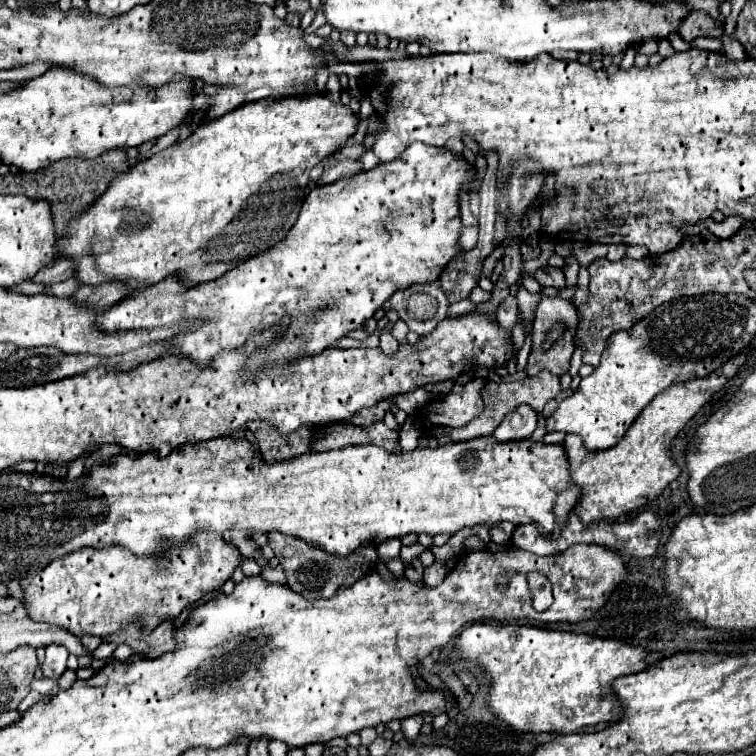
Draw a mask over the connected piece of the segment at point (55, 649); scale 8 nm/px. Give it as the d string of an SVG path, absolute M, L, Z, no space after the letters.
M46 645L46 661L42 665L44 677L60 677L66 671L68 651L62 645Z

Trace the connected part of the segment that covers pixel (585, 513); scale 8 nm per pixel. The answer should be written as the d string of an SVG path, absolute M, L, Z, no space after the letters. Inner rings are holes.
M742 353L734 355L704 379L690 379L668 387L650 401L650 405L630 425L620 443L608 451L588 451L580 435L566 435L564 449L572 465L572 479L582 487L582 499L576 505L576 515L584 523L604 517L618 519L656 499L680 475L680 467L674 463L670 449L674 437L712 399L712 395L738 373L744 361L746 357Z

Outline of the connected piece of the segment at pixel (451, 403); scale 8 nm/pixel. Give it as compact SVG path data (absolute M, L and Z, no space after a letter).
M484 379L468 381L462 393L448 393L442 401L430 403L426 407L426 419L436 421L436 425L448 425L448 427L466 425L484 409L484 401L480 397L482 387Z

